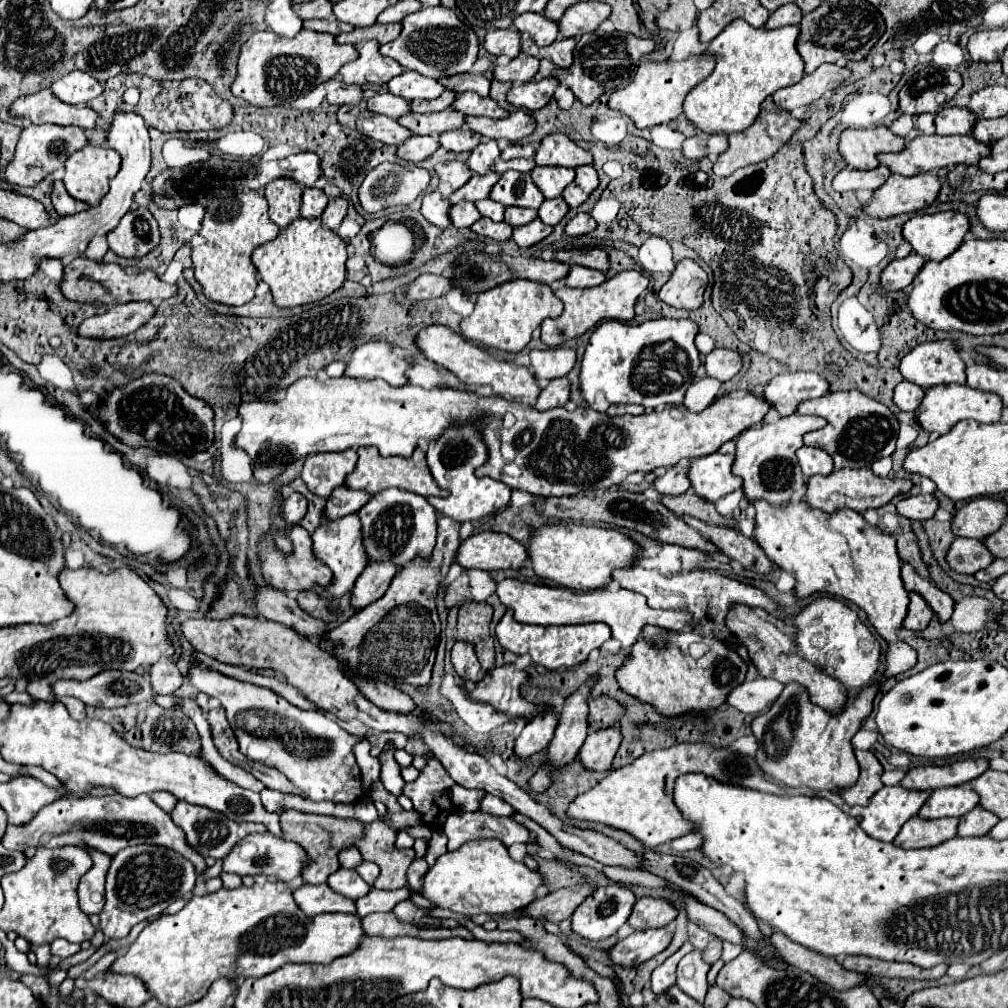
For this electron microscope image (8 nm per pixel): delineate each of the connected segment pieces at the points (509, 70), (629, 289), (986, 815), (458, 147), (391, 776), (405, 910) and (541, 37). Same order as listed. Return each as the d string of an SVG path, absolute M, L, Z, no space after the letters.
M518 55L516 59L512 59L508 65L502 65L502 67L494 67L494 79L500 79L500 81L530 81L534 79L534 75L538 73L538 67L540 67L540 59L532 57L532 55Z
M620 271L612 279L604 281L598 287L590 289L570 289L562 287L556 291L556 297L564 303L564 311L556 319L544 319L542 329L542 341L548 347L562 347L566 341L572 341L586 333L590 327L594 327L600 321L614 319L614 321L630 321L634 317L634 303L640 297L640 293L648 287L648 279L640 271Z
M980 805L974 807L970 813L960 817L958 835L960 837L982 837L986 835L994 825L998 823L998 817L992 811L982 809Z
M456 129L456 131L446 131L440 135L440 145L448 151L472 151L480 143L482 135L470 129Z
M386 743L384 751L380 753L380 765L382 765L382 773L380 773L380 781L384 783L384 787L392 793L392 795L400 795L402 787L404 787L404 779L400 775L400 765L394 759L394 751L396 747L392 743Z
M400 901L394 905L392 913L400 919L400 921L406 921L406 923L418 923L422 917L424 917L424 911L420 907L416 907L414 903L410 901Z
M522 13L514 19L514 27L522 33L530 33L538 47L546 47L554 43L560 35L560 27L556 21L544 17L542 13Z

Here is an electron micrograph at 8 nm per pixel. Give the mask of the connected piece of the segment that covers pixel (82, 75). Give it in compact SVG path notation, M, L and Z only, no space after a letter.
M70 71L68 75L64 75L62 79L58 79L52 85L52 93L70 105L84 105L90 99L98 97L104 91L104 85L100 81L96 81L90 73L86 71Z

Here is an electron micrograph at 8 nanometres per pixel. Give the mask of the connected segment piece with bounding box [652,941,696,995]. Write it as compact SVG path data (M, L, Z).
M686 941L672 957L668 957L660 967L656 967L654 971L652 971L652 991L658 995L658 993L664 993L668 987L672 987L674 983L676 983L676 965L678 965L678 961L686 955L686 953L690 953L690 951L694 951L696 947L690 943L690 941Z

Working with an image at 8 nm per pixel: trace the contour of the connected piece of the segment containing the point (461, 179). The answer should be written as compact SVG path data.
M446 161L446 163L438 163L436 173L440 177L440 181L448 181L452 185L452 189L460 189L462 185L468 183L468 179L472 177L472 171L466 167L466 163L462 161Z

